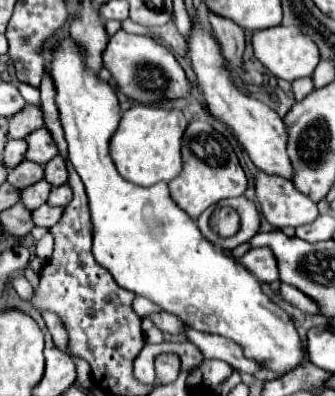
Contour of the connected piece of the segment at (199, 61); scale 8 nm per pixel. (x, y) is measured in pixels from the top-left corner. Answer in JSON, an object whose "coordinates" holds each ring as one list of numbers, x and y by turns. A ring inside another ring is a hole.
{"coordinates":[[195,25,191,29,191,35,187,39,187,57,191,59,193,71,197,75,199,87,203,91,203,97,209,105,211,115,227,123,235,131,239,143,243,145,243,149,247,151,247,155,251,157,257,169,261,169,267,175,277,175,291,181,295,171,287,155,287,129,285,129,283,119,269,105,259,103,253,97,247,97,239,87,235,87,233,79,223,67,223,57,221,57,217,41,201,25]]}

